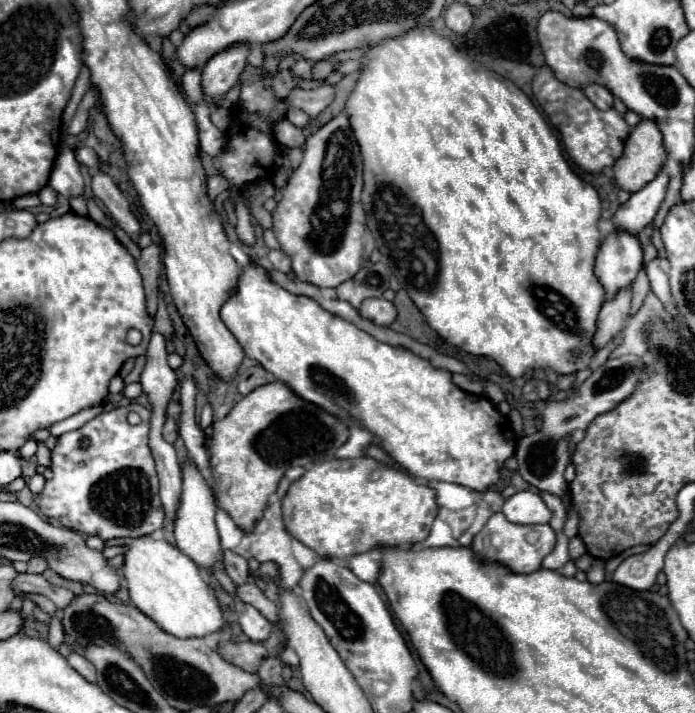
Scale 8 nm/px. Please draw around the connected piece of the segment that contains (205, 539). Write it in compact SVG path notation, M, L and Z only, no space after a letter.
M188 463L184 467L184 481L182 481L182 499L180 499L180 511L174 521L174 535L176 535L176 545L180 551L184 551L192 561L196 561L204 575L212 573L212 565L216 559L222 559L222 547L220 547L220 537L216 531L214 523L216 515L216 503L212 491L206 487L202 473Z

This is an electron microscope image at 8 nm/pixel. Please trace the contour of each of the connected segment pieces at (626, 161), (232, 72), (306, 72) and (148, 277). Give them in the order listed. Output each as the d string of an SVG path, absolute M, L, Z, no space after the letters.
M642 119L624 143L624 155L614 163L616 183L628 191L640 191L650 183L666 163L666 149L658 125Z
M234 43L208 59L202 73L202 87L208 103L222 99L238 83L250 49L250 43Z
M298 59L292 67L290 67L290 71L294 73L294 75L298 75L298 77L306 77L306 79L312 79L312 67L310 67L310 63L306 61L306 59Z
M150 245L150 247L142 249L136 265L138 265L138 271L142 273L142 279L144 279L148 313L154 315L156 313L156 295L158 295L158 275L160 275L160 247Z

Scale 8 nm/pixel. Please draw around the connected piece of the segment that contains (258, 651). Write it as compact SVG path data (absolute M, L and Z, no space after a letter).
M222 639L216 647L216 651L220 653L220 657L248 673L256 673L262 659L268 657L268 651L262 643L252 643L252 641L246 641L246 643L232 643L228 639Z

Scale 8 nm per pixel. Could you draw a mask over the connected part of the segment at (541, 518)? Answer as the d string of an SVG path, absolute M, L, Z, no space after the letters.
M520 491L504 501L502 513L512 523L548 523L552 517L552 511L546 507L540 495L532 491Z

